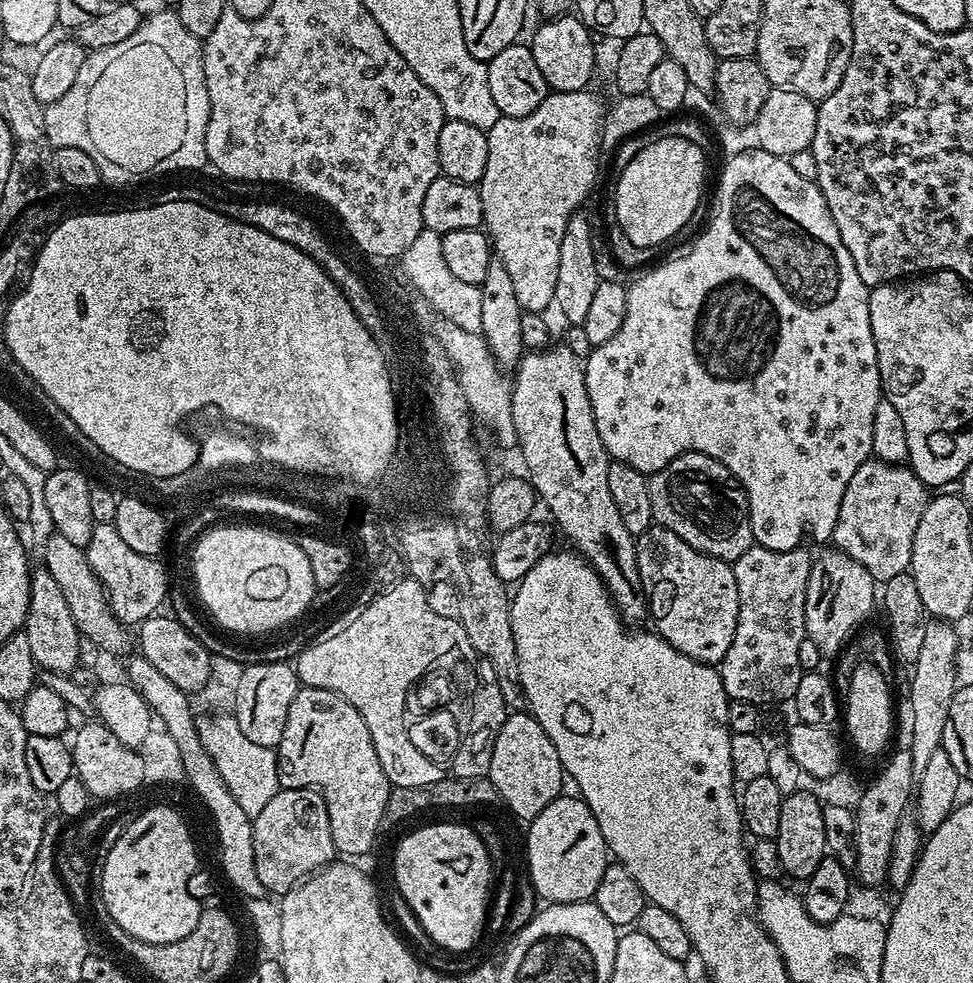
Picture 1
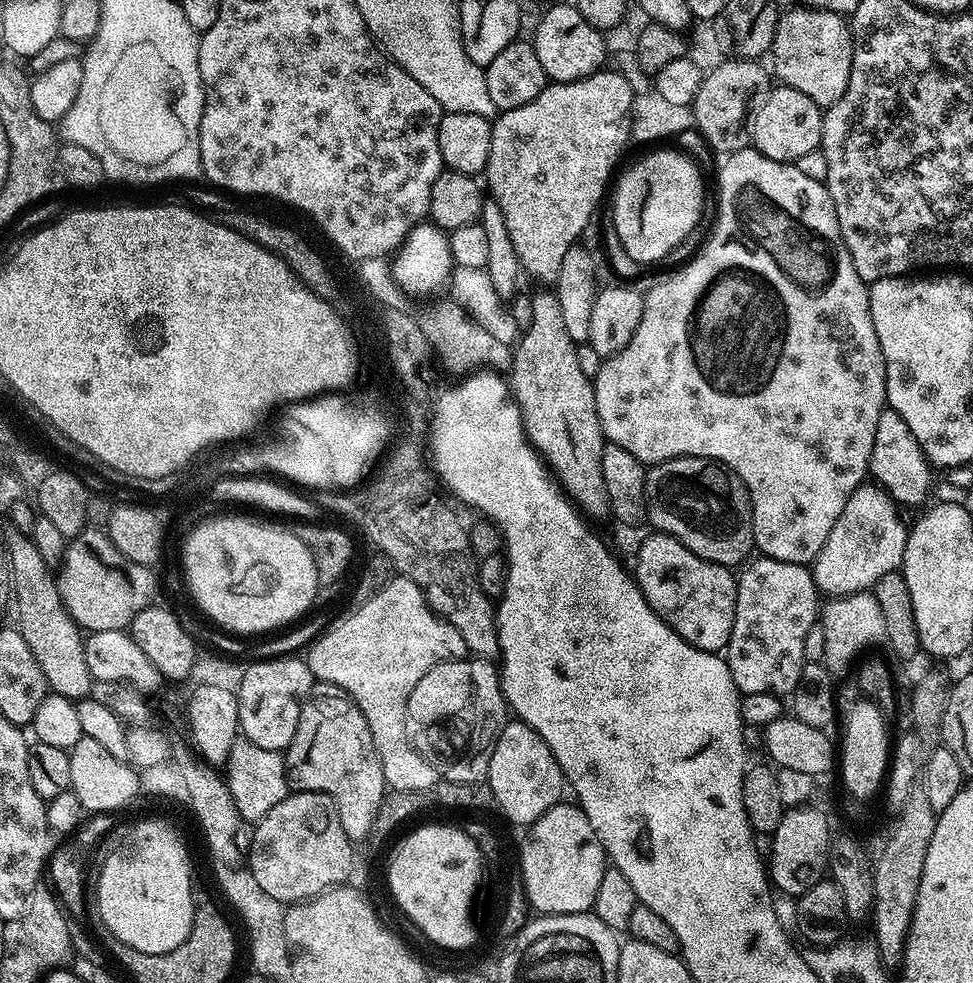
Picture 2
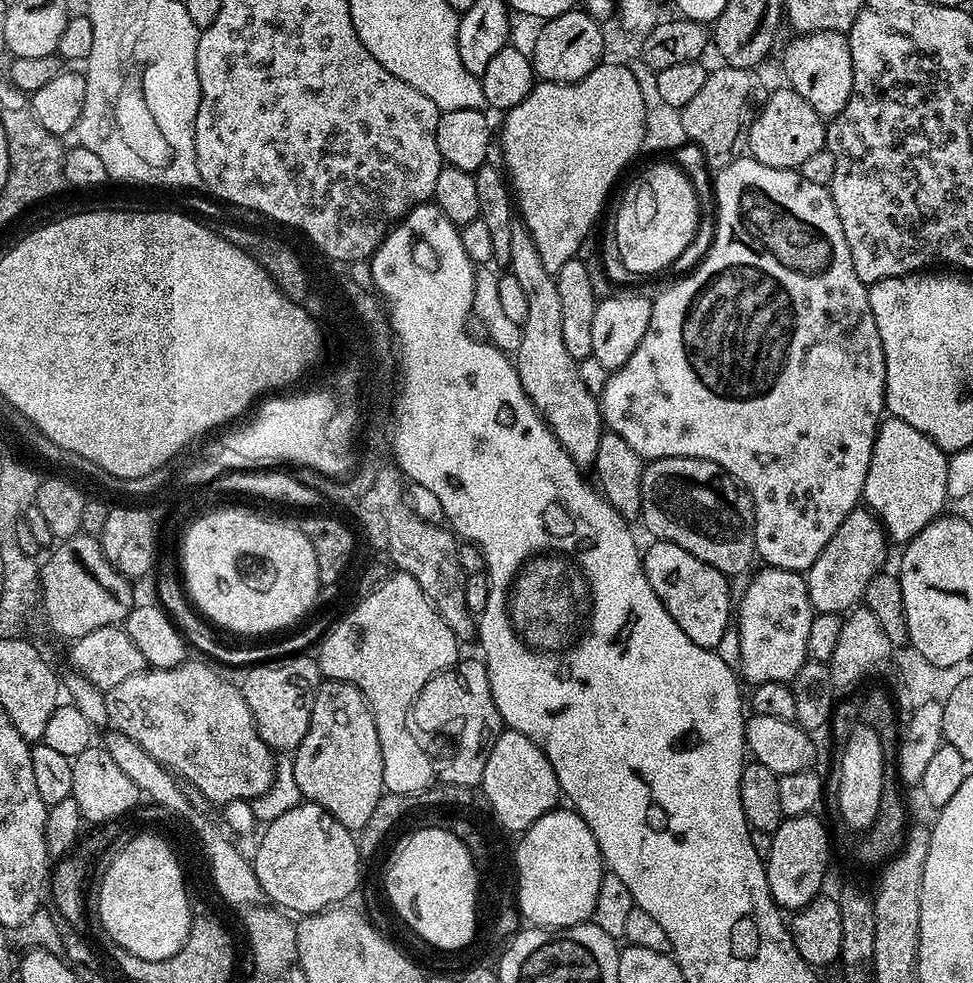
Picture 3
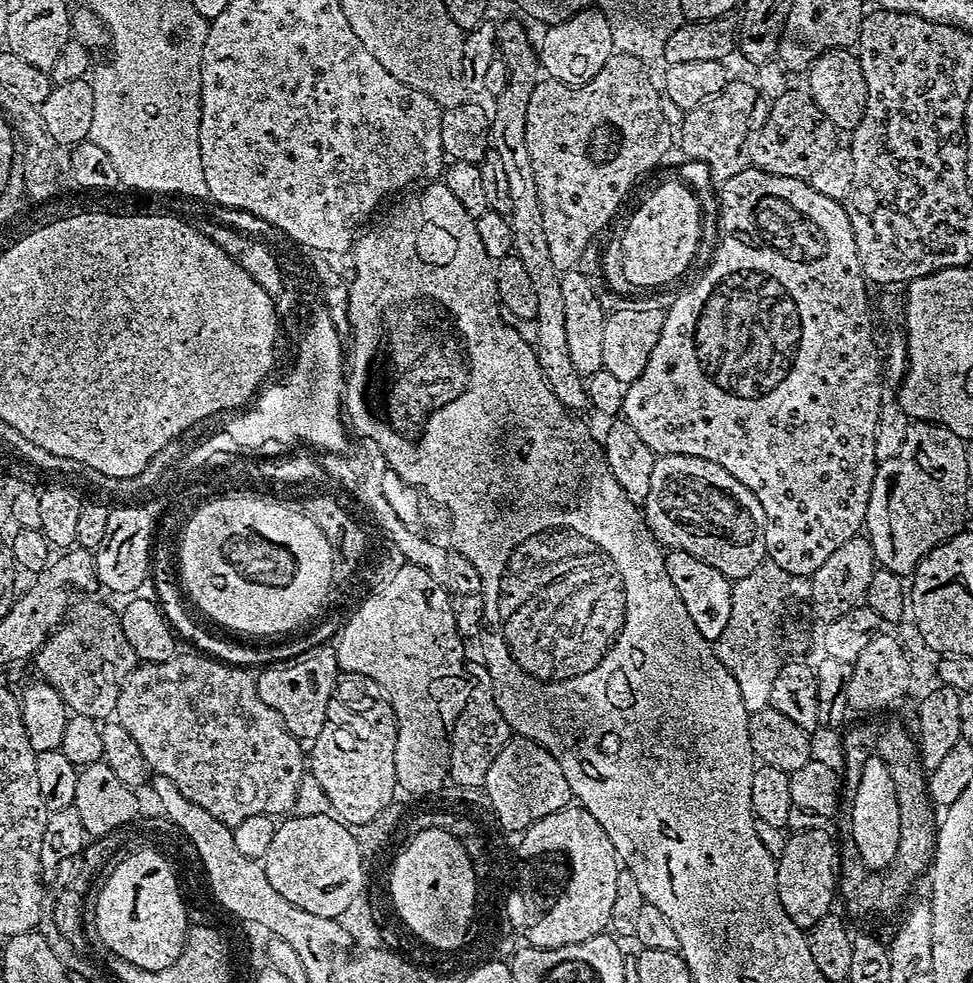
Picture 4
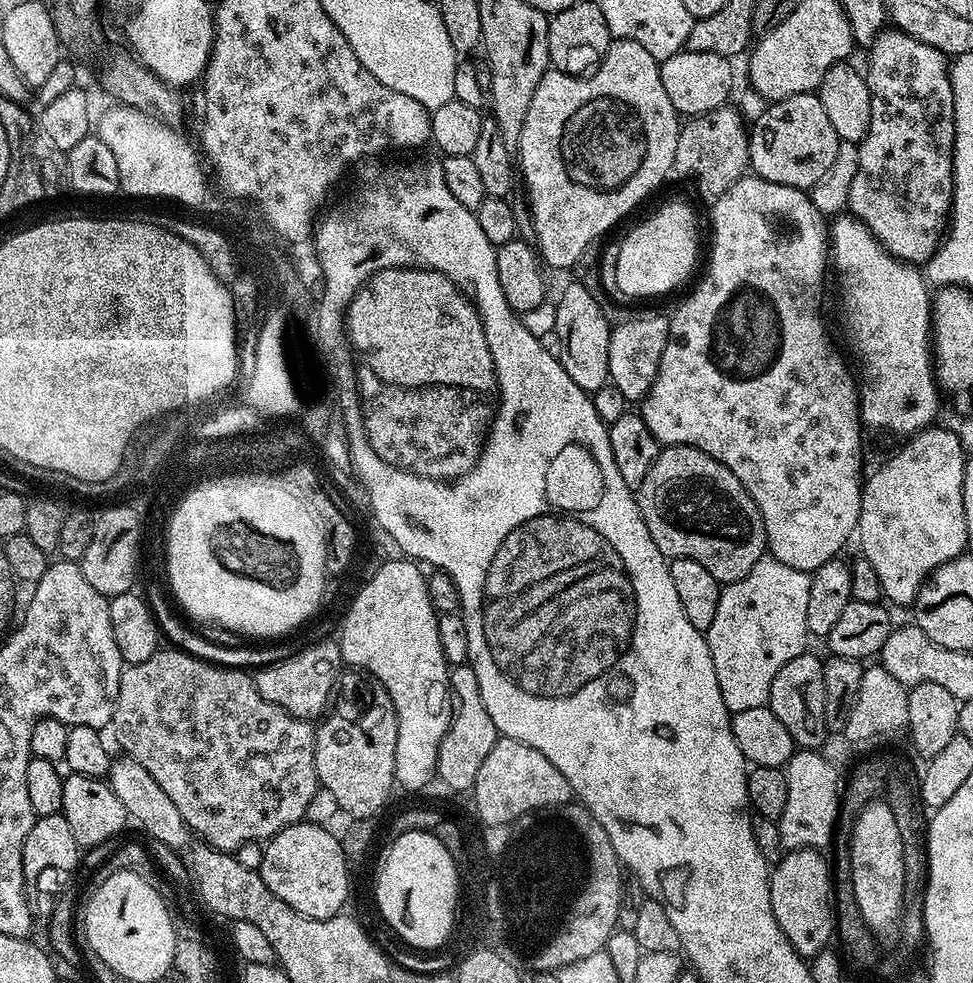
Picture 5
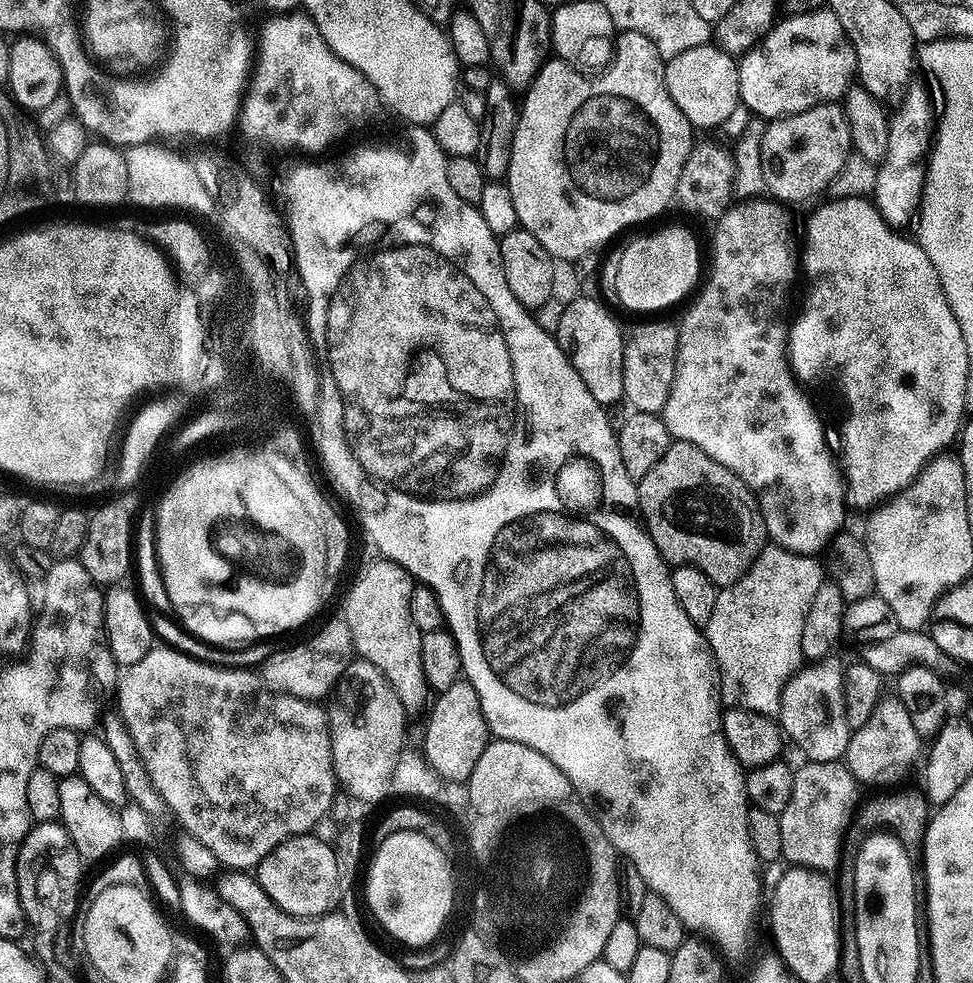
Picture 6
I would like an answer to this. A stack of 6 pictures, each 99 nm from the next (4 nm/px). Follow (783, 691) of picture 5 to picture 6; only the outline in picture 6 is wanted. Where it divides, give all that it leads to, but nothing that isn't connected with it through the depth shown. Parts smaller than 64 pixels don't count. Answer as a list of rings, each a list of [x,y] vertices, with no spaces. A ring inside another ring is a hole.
[[[836,654],[823,656],[821,660],[805,663],[788,679],[782,690],[782,702],[778,717],[780,730],[791,743],[792,740],[796,743],[796,748],[804,755],[805,761],[834,762],[840,760],[848,745],[850,729],[844,710],[844,669],[846,664],[845,661],[840,661],[838,656]]]

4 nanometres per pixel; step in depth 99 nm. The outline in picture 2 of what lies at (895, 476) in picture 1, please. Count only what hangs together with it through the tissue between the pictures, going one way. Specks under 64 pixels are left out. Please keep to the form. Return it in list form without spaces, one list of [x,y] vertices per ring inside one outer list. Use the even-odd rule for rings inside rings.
[[[865,482],[850,494],[830,538],[822,546],[810,571],[817,589],[831,597],[871,589],[882,574],[897,571],[904,563],[909,525],[900,517],[901,509],[890,493],[875,482]]]

